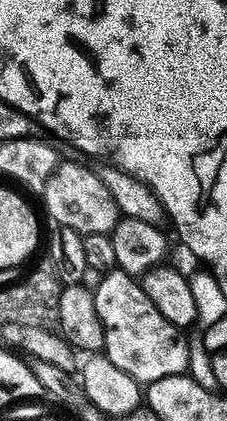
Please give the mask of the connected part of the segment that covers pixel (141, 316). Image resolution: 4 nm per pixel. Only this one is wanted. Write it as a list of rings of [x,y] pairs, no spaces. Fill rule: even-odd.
[[[118,267],[102,274],[98,280],[99,286],[94,286],[93,292],[97,315],[105,331],[102,352],[107,354],[108,359],[117,363],[125,375],[140,383],[186,374],[190,363],[188,338],[184,330],[169,323],[169,319],[153,307],[153,299],[145,295],[142,284]]]

